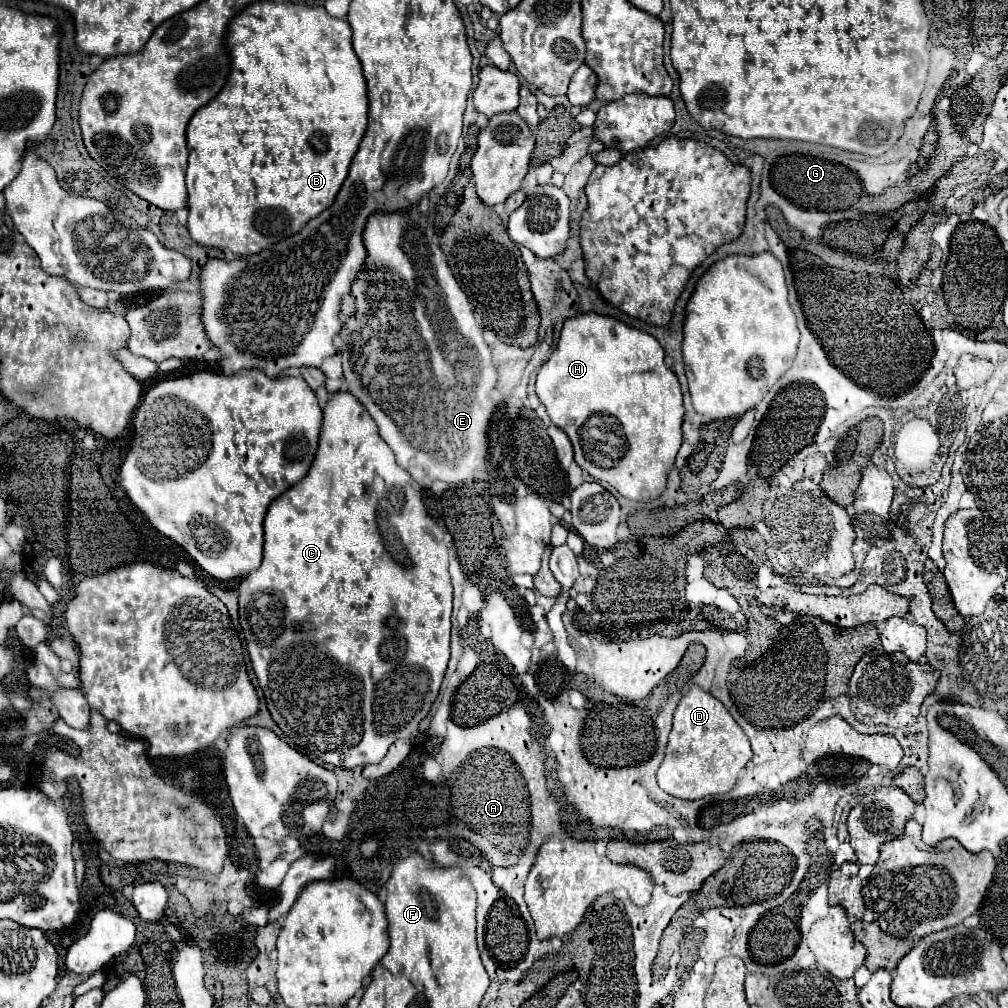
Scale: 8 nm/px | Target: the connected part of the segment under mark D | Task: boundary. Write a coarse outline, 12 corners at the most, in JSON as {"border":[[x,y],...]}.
{"border":[[692,686],[674,712],[658,786],[724,794],[750,760],[724,704]]}

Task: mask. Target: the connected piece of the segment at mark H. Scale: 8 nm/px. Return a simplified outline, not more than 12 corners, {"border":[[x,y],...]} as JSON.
{"border":[[564,320],[536,392],[574,460],[662,494],[678,378],[654,336]]}

